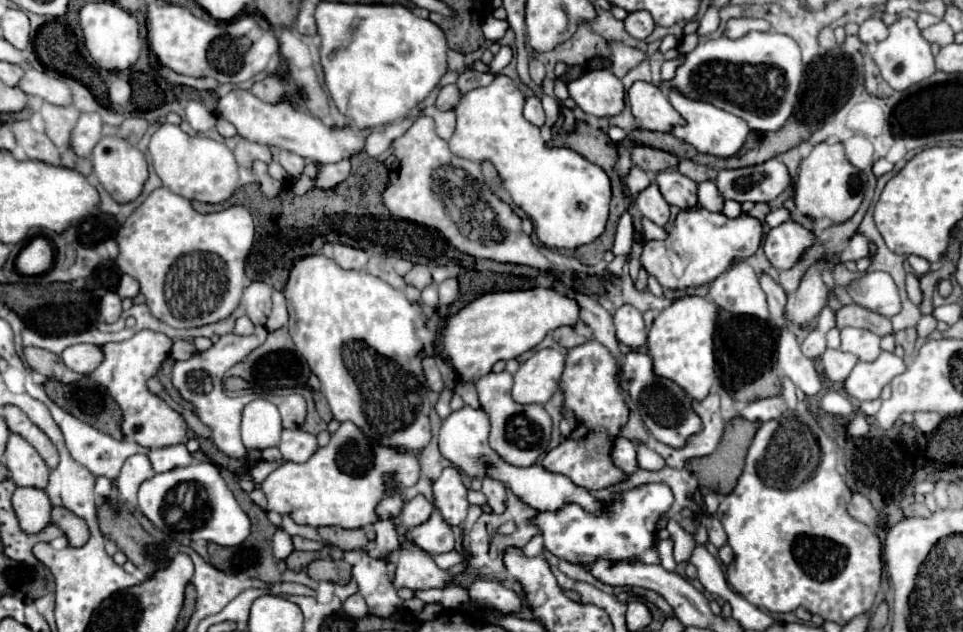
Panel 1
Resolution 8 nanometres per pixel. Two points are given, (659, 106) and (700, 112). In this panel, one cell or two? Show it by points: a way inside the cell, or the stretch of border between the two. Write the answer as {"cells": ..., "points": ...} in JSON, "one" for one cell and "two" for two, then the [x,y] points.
{"cells":"two","points":[[667,91],[671,105],[684,117],[685,122],[684,124],[678,127],[672,128],[672,133]]}

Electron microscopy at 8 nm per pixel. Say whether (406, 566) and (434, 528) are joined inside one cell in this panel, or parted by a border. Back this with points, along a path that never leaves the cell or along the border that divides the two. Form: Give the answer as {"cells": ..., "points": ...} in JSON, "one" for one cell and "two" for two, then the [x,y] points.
{"cells":"two","points":[[404,531],[406,540],[411,545],[433,556]]}

